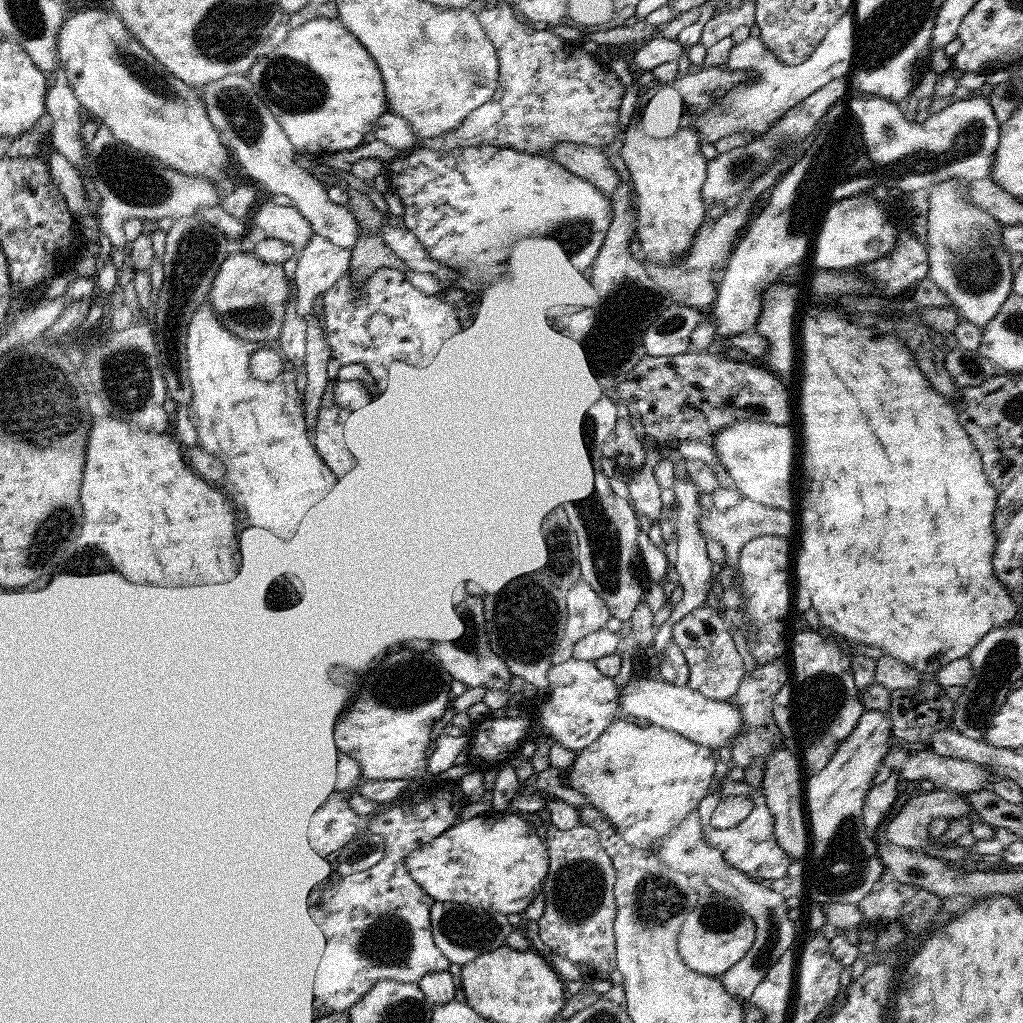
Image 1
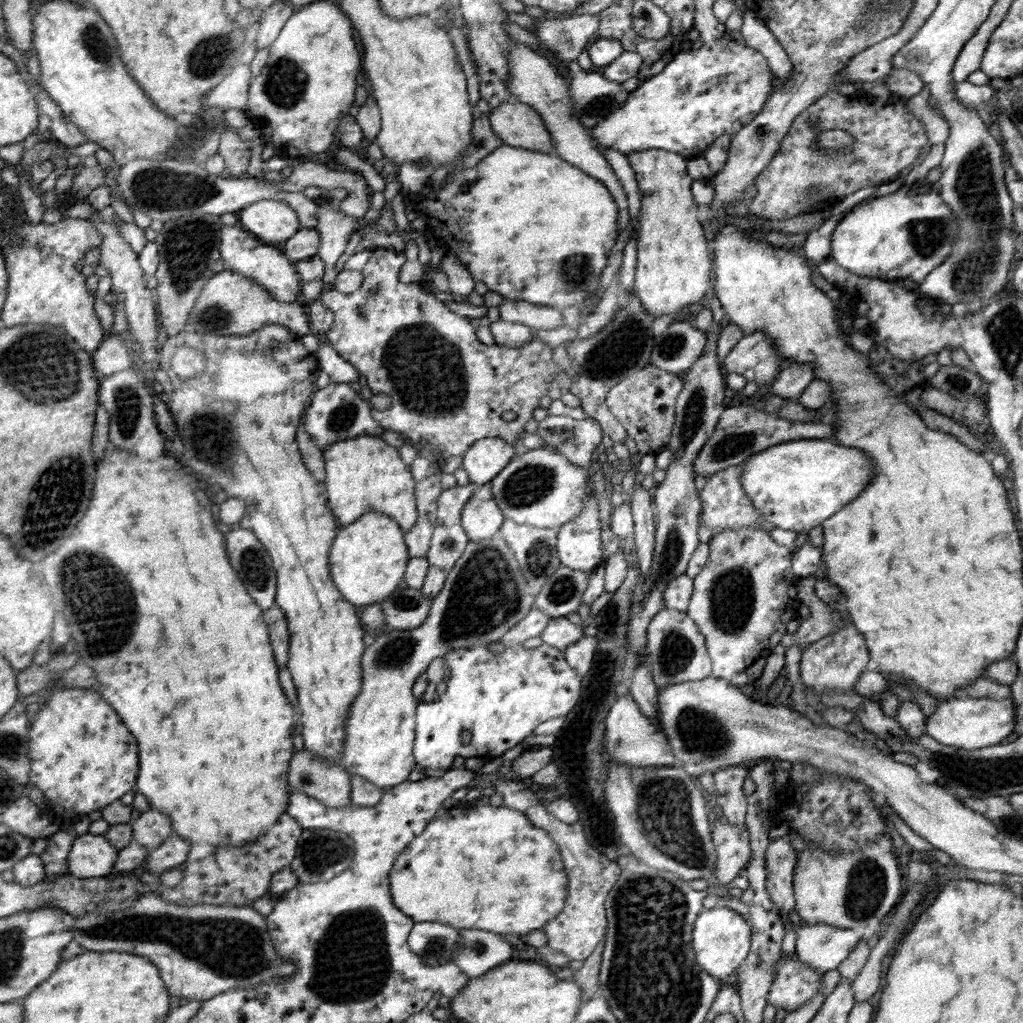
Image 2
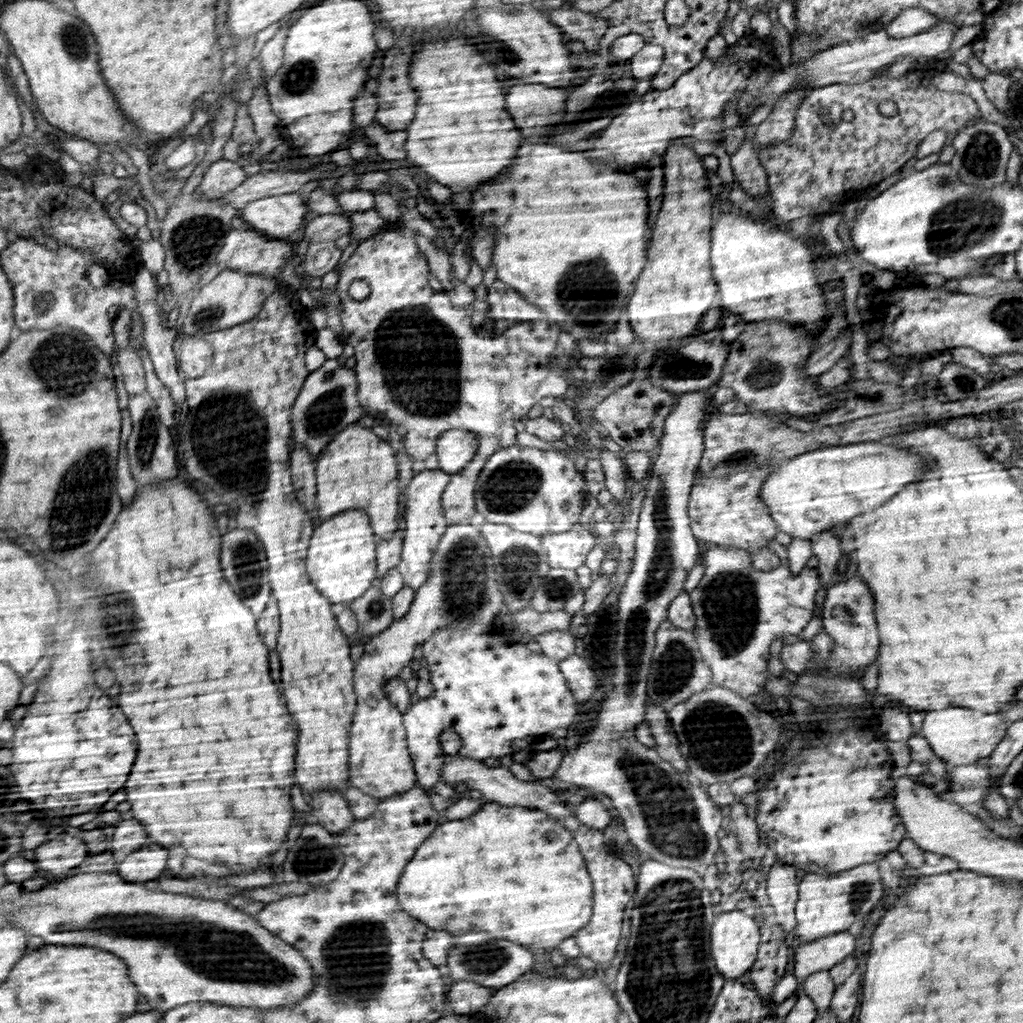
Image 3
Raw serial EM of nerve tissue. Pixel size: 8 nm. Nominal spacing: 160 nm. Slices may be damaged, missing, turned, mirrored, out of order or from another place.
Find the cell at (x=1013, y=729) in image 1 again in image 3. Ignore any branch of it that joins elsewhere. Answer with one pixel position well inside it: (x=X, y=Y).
(x=963, y=737)

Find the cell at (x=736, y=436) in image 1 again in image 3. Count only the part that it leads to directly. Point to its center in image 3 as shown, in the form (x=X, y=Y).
(x=827, y=486)

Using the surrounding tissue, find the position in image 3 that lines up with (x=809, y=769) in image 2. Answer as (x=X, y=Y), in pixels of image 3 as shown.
(x=814, y=774)

